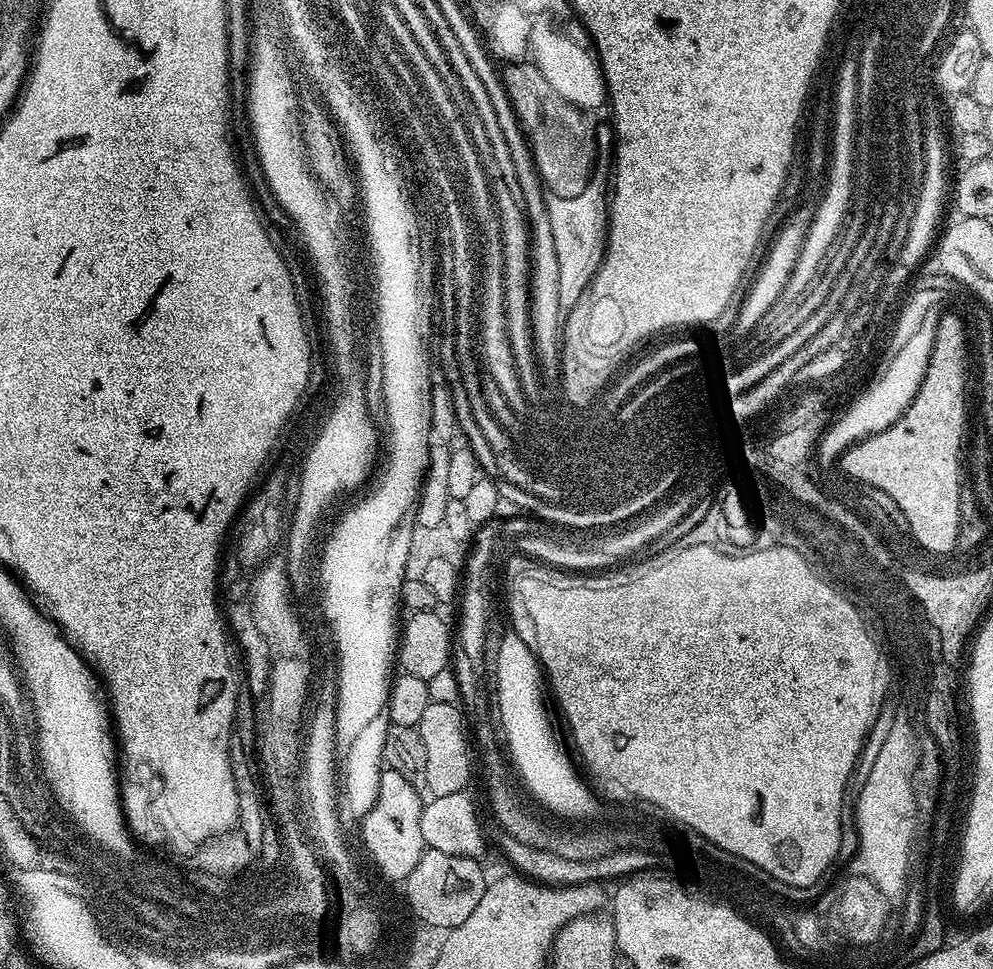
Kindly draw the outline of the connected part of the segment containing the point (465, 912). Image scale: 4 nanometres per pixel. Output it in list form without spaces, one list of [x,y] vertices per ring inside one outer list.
[[[428,848],[418,858],[418,866],[410,870],[408,880],[405,882],[404,895],[407,896],[407,904],[411,913],[421,924],[430,923],[432,927],[440,927],[443,930],[451,930],[462,926],[466,918],[478,906],[482,894],[488,889],[489,881],[484,880],[484,868],[479,859],[471,856],[459,856],[458,854],[442,854],[442,850]]]

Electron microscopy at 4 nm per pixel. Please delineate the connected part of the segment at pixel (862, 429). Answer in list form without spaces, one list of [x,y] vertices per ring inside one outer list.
[[[930,311],[929,316],[923,319],[924,328],[920,328],[920,332],[916,332],[916,336],[912,336],[912,340],[908,340],[908,344],[903,344],[902,350],[899,355],[895,356],[894,362],[887,366],[888,376],[884,376],[880,384],[884,384],[884,380],[888,380],[888,384],[892,384],[892,388],[880,388],[880,384],[878,384],[876,388],[872,388],[872,392],[864,396],[864,399],[849,403],[839,413],[838,419],[823,435],[828,439],[828,444],[821,440],[818,444],[818,452],[819,455],[821,454],[823,465],[835,465],[837,462],[832,459],[832,456],[838,460],[841,459],[836,448],[842,449],[845,453],[853,444],[864,440],[867,436],[878,434],[889,428],[894,422],[898,422],[898,418],[910,406],[910,402],[914,402],[914,398],[922,386],[922,378],[926,378],[926,366],[930,366],[930,354],[934,350],[934,338],[940,318],[939,311]]]

